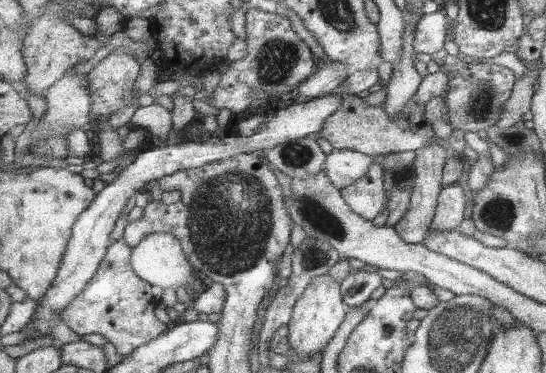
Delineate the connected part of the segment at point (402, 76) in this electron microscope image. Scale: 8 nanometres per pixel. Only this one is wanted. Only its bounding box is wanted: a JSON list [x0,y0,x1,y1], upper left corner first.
[385,22,424,119]

